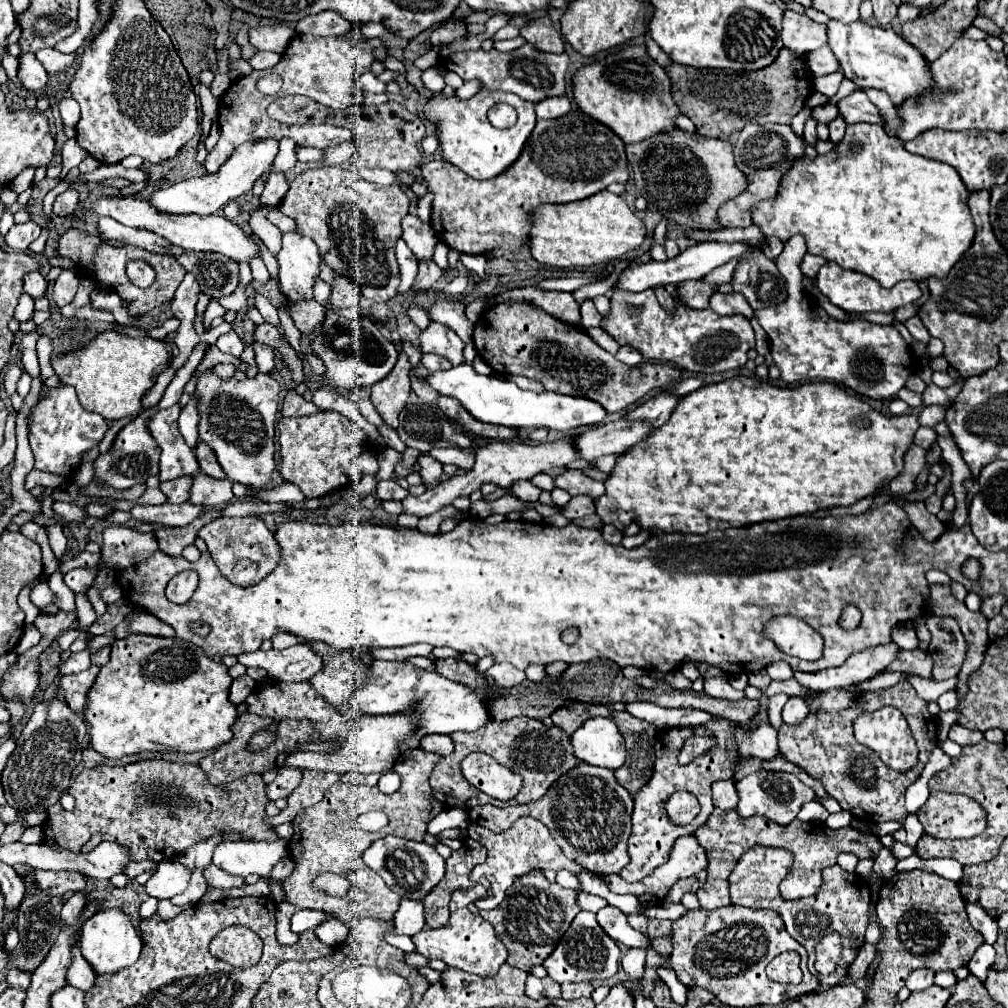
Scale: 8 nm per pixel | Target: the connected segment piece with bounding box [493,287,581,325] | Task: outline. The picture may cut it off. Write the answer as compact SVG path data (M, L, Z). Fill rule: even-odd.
M523 287L523 289L505 291L493 299L493 303L501 303L501 301L527 301L541 307L543 311L547 311L549 315L561 321L567 321L571 325L581 323L579 305L573 299L573 295L565 291L543 291L539 287Z

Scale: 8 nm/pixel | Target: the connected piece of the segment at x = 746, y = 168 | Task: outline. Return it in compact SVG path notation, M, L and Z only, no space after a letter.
M751 123L751 125L745 125L743 131L739 133L733 153L735 153L735 163L747 175L749 185L743 195L739 195L737 199L733 199L733 201L725 203L725 207L721 207L721 211L719 211L721 227L749 227L749 225L753 225L751 209L757 203L773 199L773 195L777 195L777 189L779 189L779 183L781 183L785 171L789 171L793 167L793 161L797 161L805 155L805 141L791 129L791 125L779 125L779 123L755 125L755 123Z

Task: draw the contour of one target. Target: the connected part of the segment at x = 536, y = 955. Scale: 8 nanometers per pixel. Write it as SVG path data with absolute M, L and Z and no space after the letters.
M533 869L529 871L529 875L521 875L515 879L515 883L507 891L505 901L499 907L483 913L485 919L493 925L497 937L507 947L509 965L529 973L535 965L541 965L555 951L573 917L581 911L575 901L575 895L577 893L573 889L549 883L541 869Z

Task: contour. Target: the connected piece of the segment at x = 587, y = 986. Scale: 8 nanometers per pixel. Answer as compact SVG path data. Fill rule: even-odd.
M563 983L563 999L579 999L579 997L591 997L593 985L591 983Z

